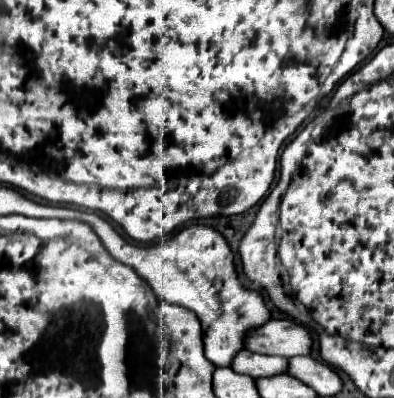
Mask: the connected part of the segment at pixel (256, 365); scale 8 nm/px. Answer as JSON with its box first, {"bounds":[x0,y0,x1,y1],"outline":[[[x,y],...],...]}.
{"bounds":[230,350,288,378],"outline":[[[240,350],[234,358],[230,368],[238,374],[248,374],[252,378],[262,378],[262,376],[272,376],[272,374],[282,374],[286,372],[288,360],[280,356],[262,356],[254,354],[250,350]]]}

